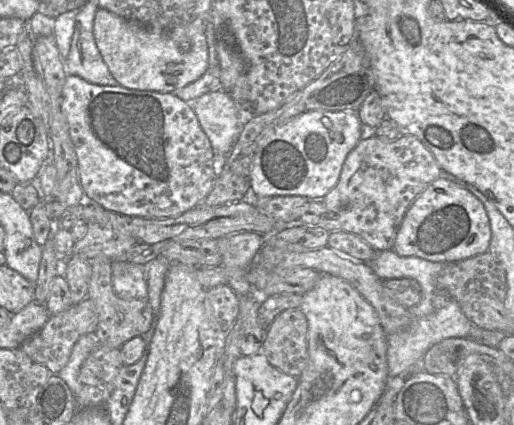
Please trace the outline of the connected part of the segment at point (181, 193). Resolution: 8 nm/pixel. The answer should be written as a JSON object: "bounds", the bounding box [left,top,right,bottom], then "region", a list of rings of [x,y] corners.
{"bounds":[61,74,219,218],"region":[[[70,74],[63,86],[61,110],[78,158],[83,192],[108,211],[141,218],[175,217],[199,205],[219,175],[217,157],[194,110],[173,93],[102,86]]]}

